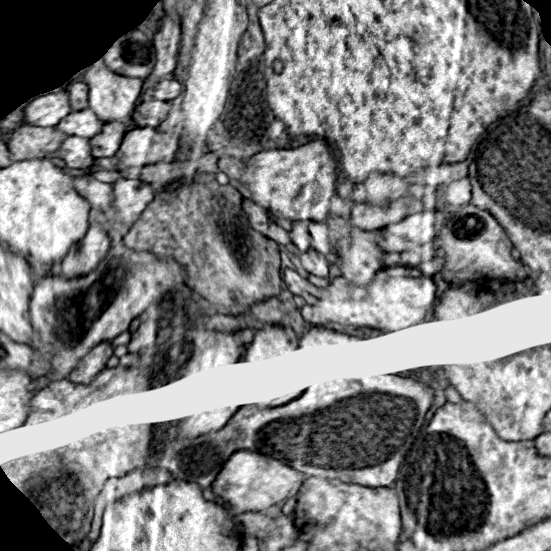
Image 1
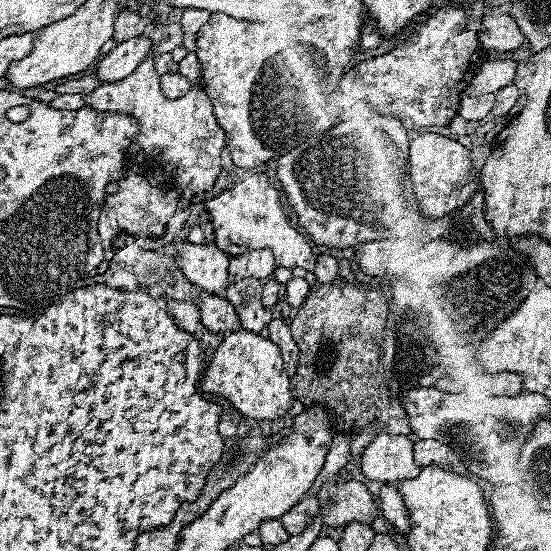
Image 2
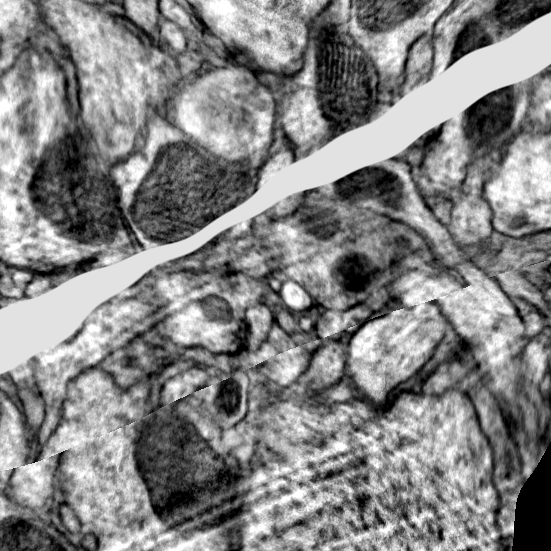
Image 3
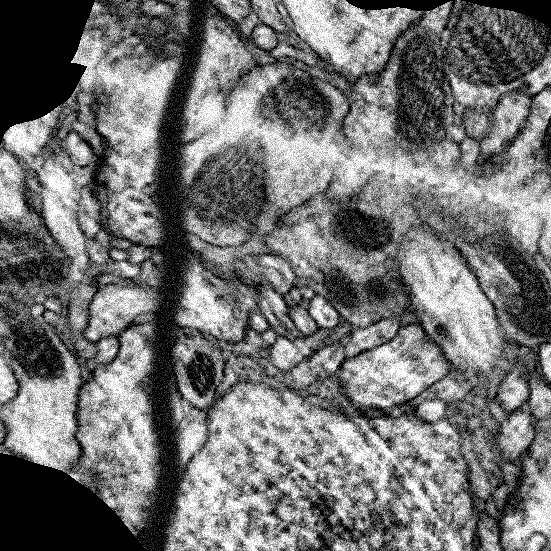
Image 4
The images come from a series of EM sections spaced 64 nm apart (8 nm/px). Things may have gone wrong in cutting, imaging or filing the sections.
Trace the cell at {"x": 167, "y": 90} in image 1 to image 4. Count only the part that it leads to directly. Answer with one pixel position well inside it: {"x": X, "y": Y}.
{"x": 515, "y": 435}

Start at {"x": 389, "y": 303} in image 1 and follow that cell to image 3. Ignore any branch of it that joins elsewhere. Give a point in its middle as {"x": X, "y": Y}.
{"x": 186, "y": 320}

